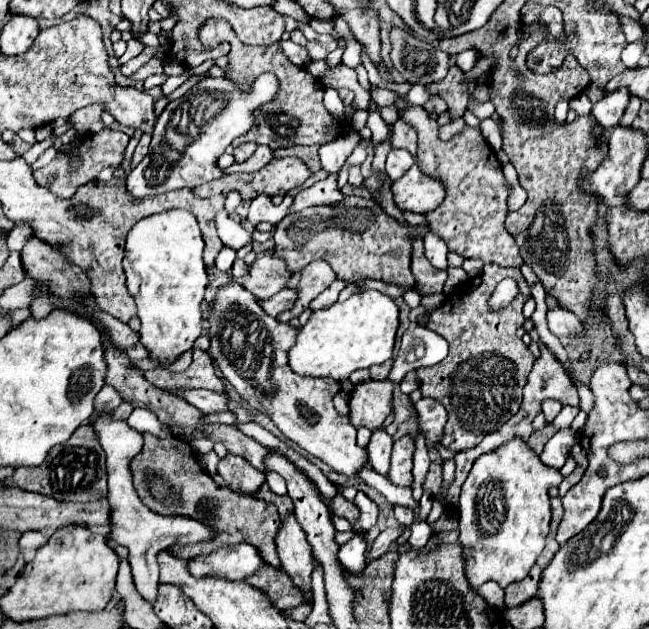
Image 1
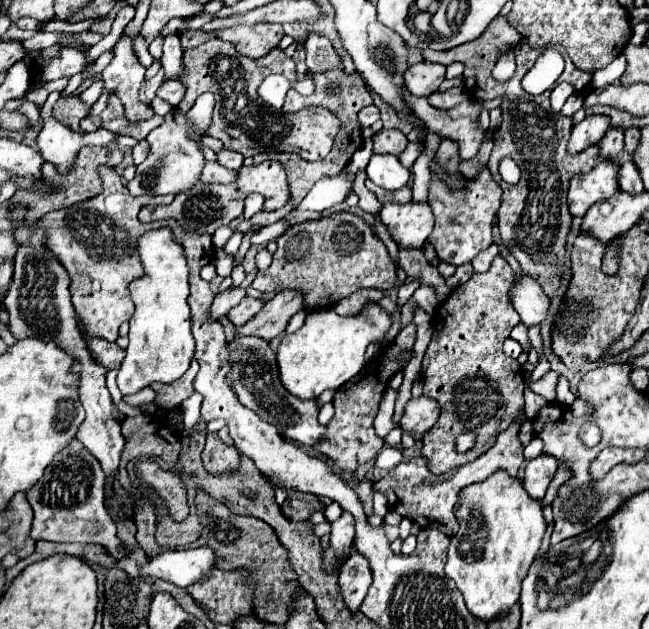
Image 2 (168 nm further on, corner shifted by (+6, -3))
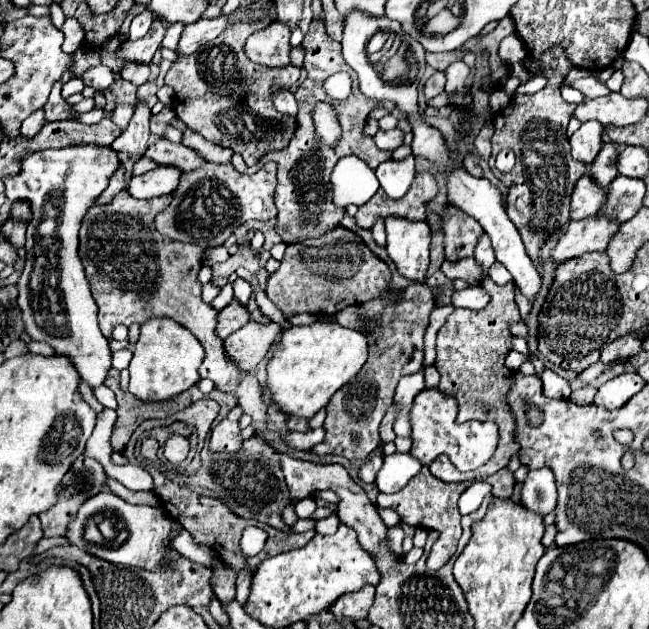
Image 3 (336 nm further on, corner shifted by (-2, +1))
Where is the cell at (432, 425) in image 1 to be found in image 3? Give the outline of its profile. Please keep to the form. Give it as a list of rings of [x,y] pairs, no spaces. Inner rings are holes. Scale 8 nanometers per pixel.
[[[424,389],[416,395],[410,423],[412,423],[412,455],[420,459],[422,465],[430,465],[438,455],[448,455],[460,471],[474,471],[492,457],[498,443],[498,427],[491,421],[467,421],[457,424],[454,421],[458,413],[458,401],[452,395],[446,395],[438,389]]]

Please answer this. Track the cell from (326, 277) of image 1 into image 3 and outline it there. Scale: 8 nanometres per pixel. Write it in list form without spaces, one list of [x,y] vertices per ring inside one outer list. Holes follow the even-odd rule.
[[[248,321],[248,325],[234,331],[224,341],[224,351],[228,353],[228,357],[232,357],[232,361],[236,361],[236,365],[240,365],[240,369],[248,373],[264,359],[266,351],[270,349],[272,341],[280,331],[282,329],[278,323],[260,325],[260,323]]]

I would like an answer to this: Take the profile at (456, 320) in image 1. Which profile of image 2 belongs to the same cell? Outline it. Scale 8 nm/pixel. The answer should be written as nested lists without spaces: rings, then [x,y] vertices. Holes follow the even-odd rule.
[[[496,255],[486,273],[474,273],[468,283],[456,287],[436,313],[434,335],[422,359],[424,395],[434,397],[440,405],[440,419],[424,435],[422,447],[432,473],[444,473],[470,463],[494,443],[500,433],[498,421],[490,421],[496,415],[496,409],[492,409],[494,403],[508,403],[508,425],[524,407],[522,365],[502,351],[504,339],[520,323],[512,301],[508,301],[512,281],[514,273],[508,261]],[[462,433],[476,433],[478,437],[478,443],[466,453],[456,451],[456,439]]]

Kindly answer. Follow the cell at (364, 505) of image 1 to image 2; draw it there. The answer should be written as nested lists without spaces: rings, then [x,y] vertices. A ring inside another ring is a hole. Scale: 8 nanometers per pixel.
[[[342,513],[340,519],[332,523],[332,533],[330,533],[330,549],[324,555],[324,567],[330,571],[336,561],[344,561],[350,551],[352,551],[352,541],[354,541],[354,521],[350,513]]]

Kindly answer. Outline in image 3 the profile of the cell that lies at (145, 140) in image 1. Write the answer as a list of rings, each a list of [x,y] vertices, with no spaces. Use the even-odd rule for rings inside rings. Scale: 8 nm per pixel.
[[[160,139],[154,145],[150,145],[146,157],[156,161],[158,165],[172,165],[180,171],[188,171],[204,165],[204,159],[196,151],[184,147],[182,143],[172,143],[166,139]]]

